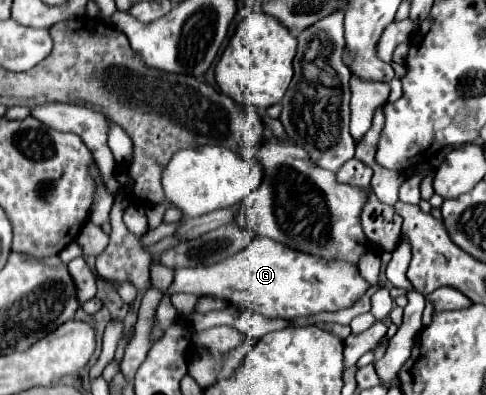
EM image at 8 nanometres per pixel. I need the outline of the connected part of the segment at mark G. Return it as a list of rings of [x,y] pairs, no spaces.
[[[257,236],[243,252],[223,260],[221,264],[175,270],[175,280],[165,296],[169,298],[173,292],[213,296],[227,300],[233,306],[245,306],[267,318],[289,320],[351,308],[367,294],[369,288],[369,282],[353,264],[345,264],[343,260],[317,260],[317,256],[309,256],[305,252],[285,248],[285,244],[277,244],[265,236]]]

